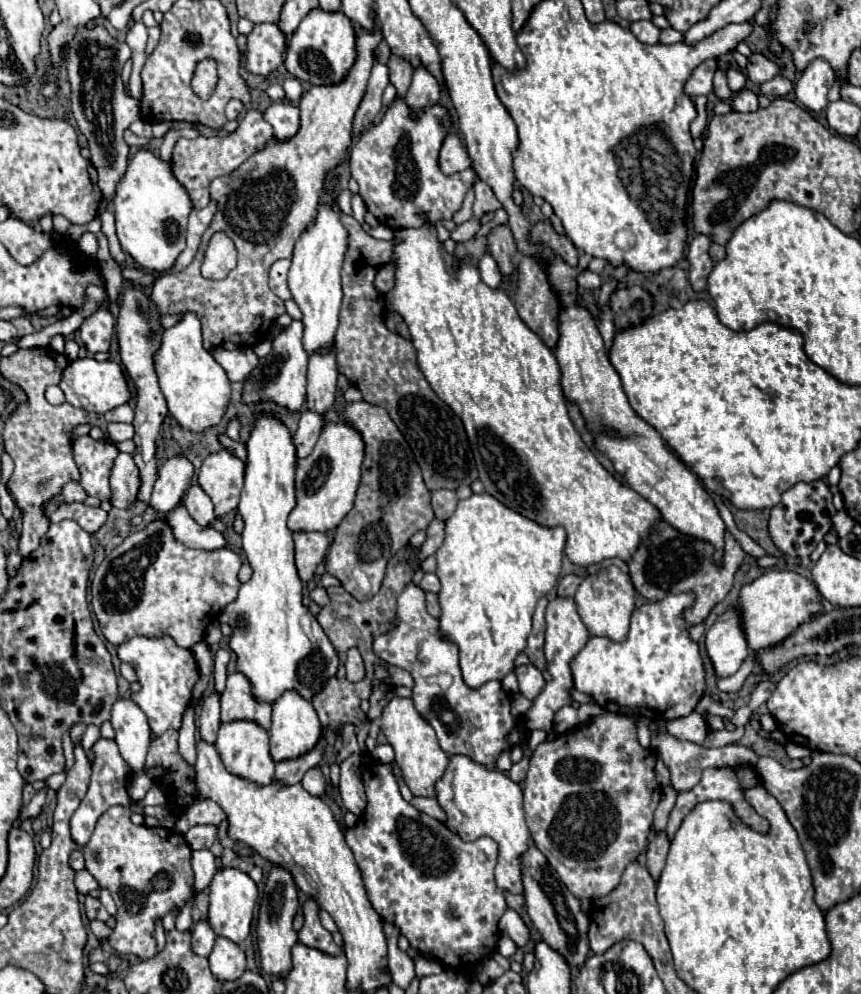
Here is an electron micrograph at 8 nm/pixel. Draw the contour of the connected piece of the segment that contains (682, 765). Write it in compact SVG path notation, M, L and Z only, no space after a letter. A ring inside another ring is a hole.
M651 724L651 732L653 732L653 738L651 738L651 748L657 752L657 756L665 762L665 766L671 770L671 786L677 790L677 792L687 792L691 790L697 782L699 782L699 776L703 772L705 766L709 768L717 768L717 766L735 766L735 764L755 764L755 760L759 758L755 754L753 748L749 746L743 746L743 744L727 744L723 748L703 748L699 744L693 744L693 742L685 742L685 740L677 740L673 736L669 736L667 732L665 734L657 734L657 726Z

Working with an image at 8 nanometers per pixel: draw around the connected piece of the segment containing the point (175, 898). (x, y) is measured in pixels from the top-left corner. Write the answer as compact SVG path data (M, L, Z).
M113 806L97 820L83 856L85 868L99 882L99 888L107 888L117 904L117 924L107 938L111 948L119 954L135 954L141 960L155 956L155 922L173 908L181 910L193 898L191 848L183 834L167 828L135 826L129 806Z

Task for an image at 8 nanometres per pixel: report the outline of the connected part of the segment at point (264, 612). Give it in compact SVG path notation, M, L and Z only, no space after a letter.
M257 416L255 428L247 442L247 466L245 466L245 486L241 490L239 514L245 520L243 550L253 568L253 576L247 584L241 586L239 596L231 602L219 616L221 624L233 628L231 650L237 656L237 672L245 674L251 682L251 696L259 702L273 704L283 696L285 690L297 690L305 700L313 700L315 694L323 690L329 678L339 670L339 656L331 640L325 636L317 618L303 606L303 582L297 576L295 558L293 558L293 532L287 528L287 516L295 506L295 446L289 430L273 416Z

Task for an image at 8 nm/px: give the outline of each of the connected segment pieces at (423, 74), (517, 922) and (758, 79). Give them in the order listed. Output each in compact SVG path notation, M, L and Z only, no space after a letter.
M417 68L411 88L405 96L405 104L411 108L411 118L419 116L429 106L435 106L439 102L439 92L441 88L437 80L425 68Z
M507 908L505 914L501 916L501 920L499 920L499 932L503 936L509 936L519 948L527 946L533 940L531 932L525 926L525 922L521 920L521 916L515 910L511 910L511 908Z
M751 54L749 56L749 66L747 66L747 76L749 80L753 80L755 84L763 84L767 80L771 80L773 76L777 76L779 66L771 60L767 60L763 54Z

